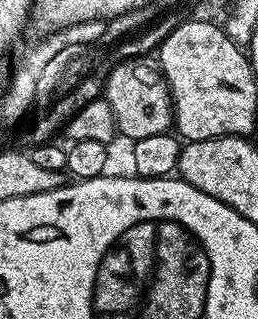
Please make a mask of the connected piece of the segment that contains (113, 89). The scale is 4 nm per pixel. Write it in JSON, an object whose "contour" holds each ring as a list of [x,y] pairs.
{"contour":[[[137,58],[137,59],[126,59],[120,62],[117,62],[115,65],[116,68],[111,68],[108,71],[108,79],[104,82],[104,93],[103,100],[107,103],[108,108],[112,111],[112,119],[116,123],[116,130],[119,132],[121,136],[125,135],[128,138],[128,141],[135,141],[141,139],[142,137],[154,137],[157,133],[169,133],[173,130],[174,127],[174,104],[172,101],[172,90],[168,88],[168,82],[166,81],[166,77],[164,76],[164,72],[161,71],[159,62],[152,61],[150,62],[147,58]]]}

